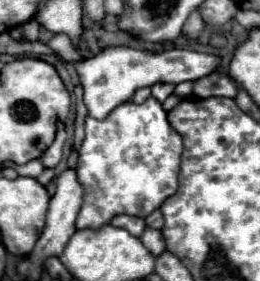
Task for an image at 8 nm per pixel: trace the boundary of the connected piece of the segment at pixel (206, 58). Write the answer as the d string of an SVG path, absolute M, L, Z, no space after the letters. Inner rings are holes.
M106 47L90 59L82 59L76 63L76 71L84 89L84 103L88 107L88 115L94 119L106 119L118 105L130 101L136 89L152 87L154 83L182 83L196 81L204 75L210 75L220 65L218 55L188 51L188 49L170 49L162 53L140 51L132 47Z

